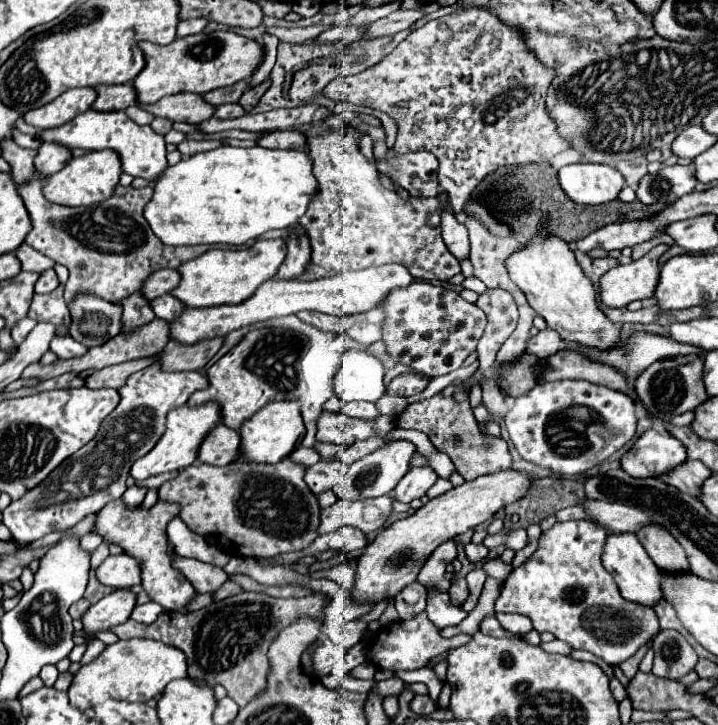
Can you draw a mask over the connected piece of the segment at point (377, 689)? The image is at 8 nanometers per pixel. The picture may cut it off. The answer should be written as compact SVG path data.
M385 679L385 681L375 681L371 693L377 693L381 697L387 697L387 695L399 695L403 691L405 683L401 679Z

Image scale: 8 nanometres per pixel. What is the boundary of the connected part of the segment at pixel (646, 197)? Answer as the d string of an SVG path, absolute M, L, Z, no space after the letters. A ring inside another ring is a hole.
M671 165L655 175L645 175L637 187L637 199L645 205L669 205L681 195L691 193L695 185L697 179L693 177L693 165Z

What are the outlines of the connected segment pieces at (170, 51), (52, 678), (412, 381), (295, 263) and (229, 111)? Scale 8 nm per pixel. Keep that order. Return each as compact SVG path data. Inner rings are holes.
M215 31L215 33L199 33L199 35L189 35L189 37L183 37L183 39L175 39L173 43L169 45L155 45L155 43L149 43L149 41L141 41L139 43L139 49L143 51L145 55L145 63L147 63L147 57L155 57L153 61L149 61L149 65L143 67L143 71L133 79L133 87L135 87L135 93L137 93L137 99L141 105L149 105L149 103L157 103L161 97L167 97L167 95L175 95L175 93L207 93L207 91L213 91L213 89L221 89L221 87L229 87L229 85L235 85L237 81L241 79L249 79L255 69L259 67L261 63L261 45L257 41L251 41L247 37L241 37L237 35L235 31Z
M45 665L45 669L41 669L39 677L43 679L43 683L45 683L47 687L51 687L51 685L57 681L57 677L59 677L59 669L57 669L55 665Z
M405 373L405 375L395 377L385 387L385 393L387 395L399 395L399 397L411 397L411 395L421 393L425 387L427 387L425 379L421 379L419 375L413 375L413 373Z
M305 233L289 235L287 237L287 257L285 263L279 267L279 279L297 279L301 277L311 261L311 245Z
M227 103L217 106L214 116L219 119L234 119L244 114L245 111L239 103Z

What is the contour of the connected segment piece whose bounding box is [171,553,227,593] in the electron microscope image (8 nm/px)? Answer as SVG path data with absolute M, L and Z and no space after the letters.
M177 553L171 555L171 565L173 565L173 569L183 573L191 581L191 585L197 589L197 593L217 591L227 579L227 573L221 567L215 567L215 565L197 561L197 559L181 557Z

